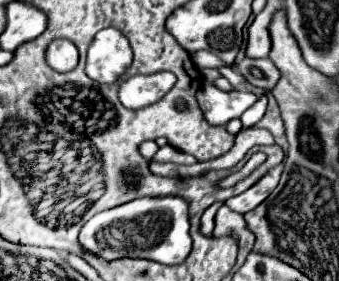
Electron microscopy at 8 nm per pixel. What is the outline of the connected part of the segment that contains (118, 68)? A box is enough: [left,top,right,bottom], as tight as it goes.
[86,28,132,84]

